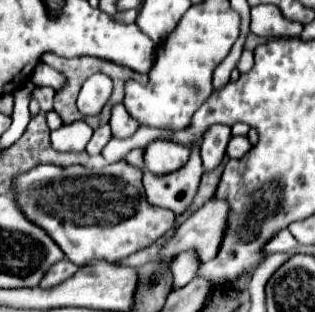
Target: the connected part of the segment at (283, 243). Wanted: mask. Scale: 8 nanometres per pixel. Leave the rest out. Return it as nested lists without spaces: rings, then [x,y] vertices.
[[[281,229],[275,233],[275,237],[269,239],[269,243],[263,247],[263,253],[269,255],[269,253],[277,253],[277,251],[289,251],[297,245],[295,237],[289,233],[289,229]]]

